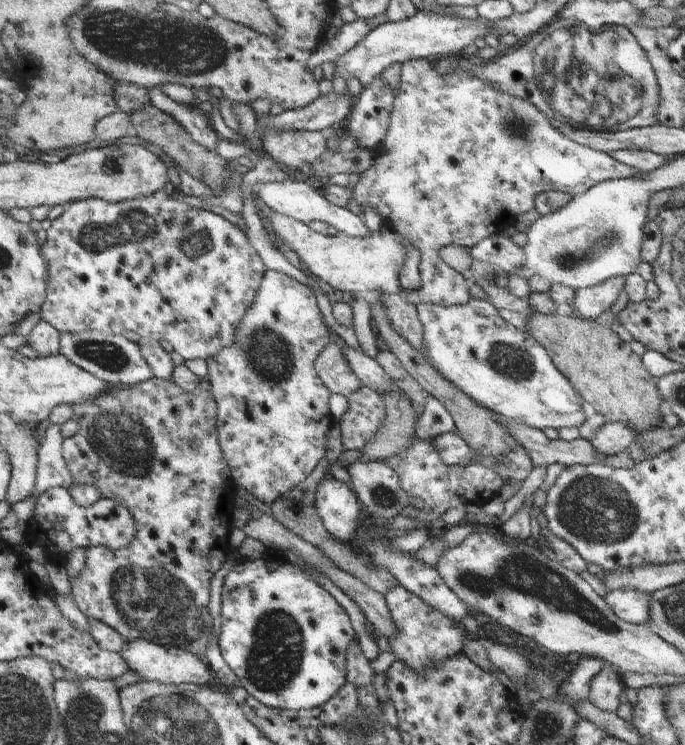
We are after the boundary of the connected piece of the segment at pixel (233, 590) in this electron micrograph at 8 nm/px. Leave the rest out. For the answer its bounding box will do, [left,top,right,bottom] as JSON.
[218,552,355,709]

